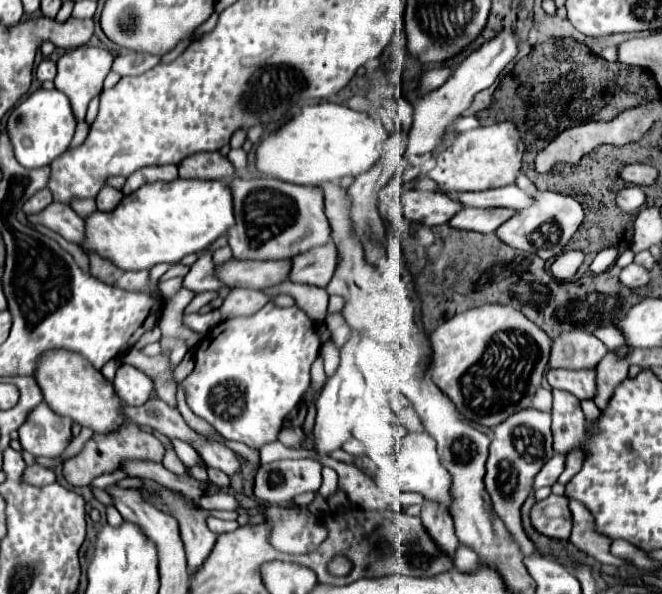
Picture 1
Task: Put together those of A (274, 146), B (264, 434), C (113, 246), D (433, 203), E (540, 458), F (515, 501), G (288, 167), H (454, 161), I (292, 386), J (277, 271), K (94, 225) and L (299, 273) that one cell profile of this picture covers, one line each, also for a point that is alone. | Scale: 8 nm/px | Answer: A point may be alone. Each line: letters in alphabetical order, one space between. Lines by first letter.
A G
B I
C K
D
E F
H
J
L

